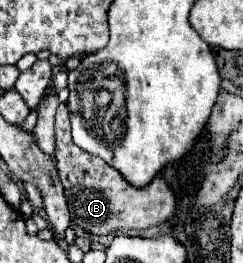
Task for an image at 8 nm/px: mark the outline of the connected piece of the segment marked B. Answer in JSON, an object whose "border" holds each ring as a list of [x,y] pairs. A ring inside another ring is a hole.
{"border":[[[59,104],[57,116],[55,116],[55,160],[59,178],[65,186],[65,194],[69,200],[69,212],[73,222],[83,228],[85,232],[93,236],[103,236],[111,232],[121,230],[145,230],[151,226],[159,226],[167,220],[171,220],[177,212],[177,200],[169,184],[155,176],[151,184],[145,188],[135,188],[133,184],[127,184],[119,170],[111,168],[101,158],[95,158],[83,150],[79,150],[71,140],[71,118],[67,104]]]}

